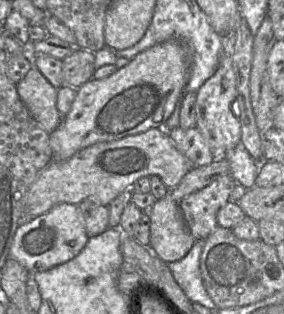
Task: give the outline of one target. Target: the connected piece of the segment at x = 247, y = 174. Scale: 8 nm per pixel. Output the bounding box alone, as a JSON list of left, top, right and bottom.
[217,142,262,189]

